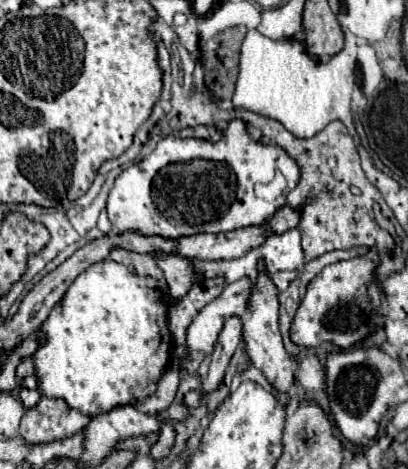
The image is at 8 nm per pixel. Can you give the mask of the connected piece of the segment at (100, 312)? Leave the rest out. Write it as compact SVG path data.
M100 261L80 273L42 323L44 343L34 355L34 365L44 395L62 397L72 409L86 415L100 415L118 405L130 405L152 395L166 363L170 363L170 349L174 345L166 321L166 307L154 279L132 275L124 265L114 261Z

